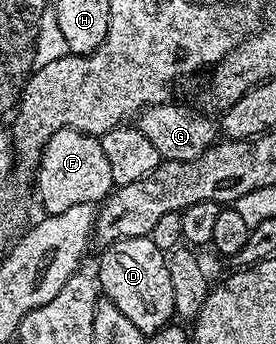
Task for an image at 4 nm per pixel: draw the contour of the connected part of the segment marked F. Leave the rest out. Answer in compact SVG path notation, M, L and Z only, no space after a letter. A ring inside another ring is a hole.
M58 130L46 141L36 167L38 198L46 214L64 212L76 204L101 203L115 189L112 168L104 157L101 141L79 130Z

